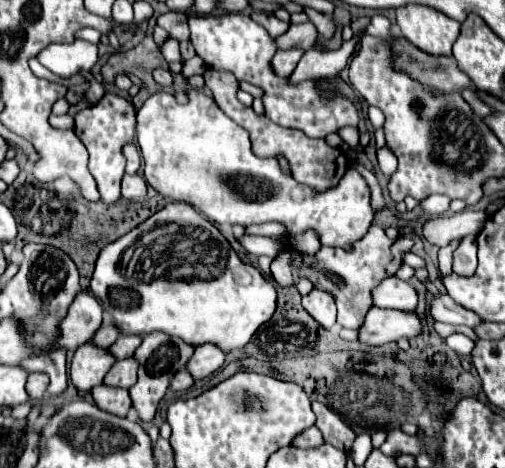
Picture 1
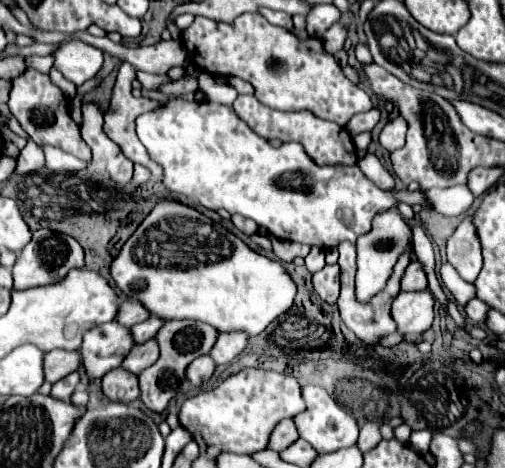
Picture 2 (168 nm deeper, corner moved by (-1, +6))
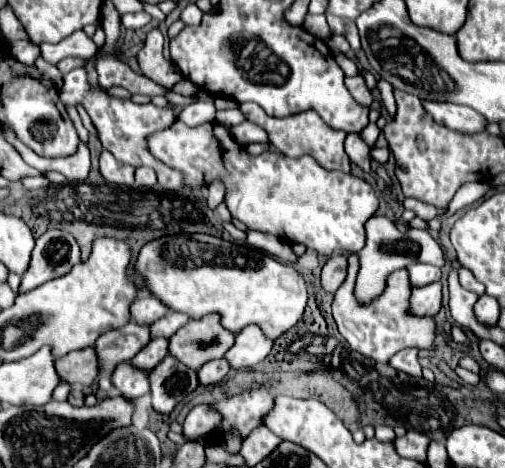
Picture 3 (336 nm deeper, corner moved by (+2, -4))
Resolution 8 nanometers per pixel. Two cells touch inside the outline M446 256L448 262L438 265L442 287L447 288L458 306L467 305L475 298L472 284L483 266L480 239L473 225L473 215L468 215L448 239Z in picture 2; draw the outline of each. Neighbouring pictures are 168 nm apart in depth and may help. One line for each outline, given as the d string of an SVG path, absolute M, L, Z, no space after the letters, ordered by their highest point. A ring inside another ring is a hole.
M468 215L459 223L458 228L448 239L446 256L467 282L473 282L480 274L483 266L480 239L473 225L473 215Z
M440 263L437 269L439 279L443 282L442 287L449 290L458 306L465 306L468 301L475 298L474 284L461 277L451 263Z

